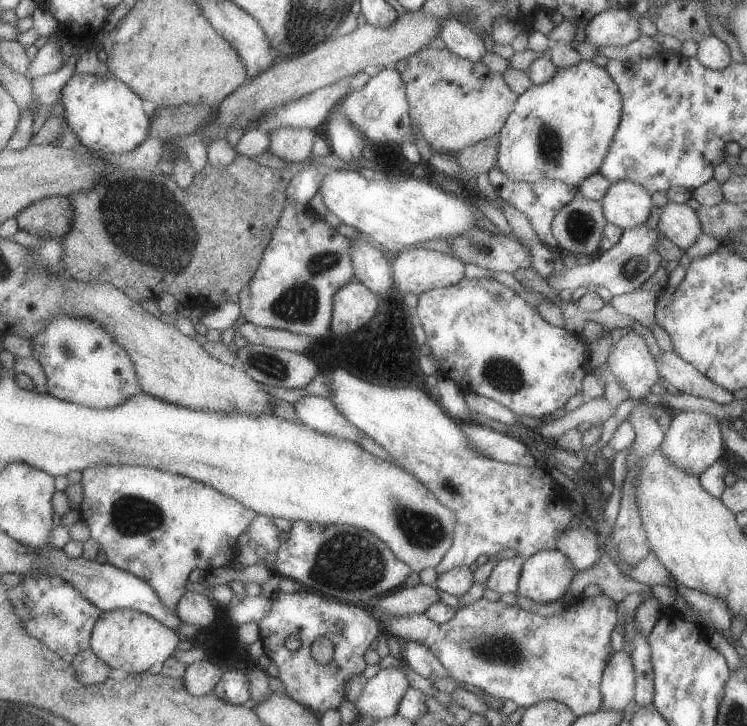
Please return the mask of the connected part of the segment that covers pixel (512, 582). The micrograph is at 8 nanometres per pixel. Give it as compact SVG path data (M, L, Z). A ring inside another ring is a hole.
M522 557L500 560L487 580L487 587L498 594L514 594L518 592L519 578L523 569Z

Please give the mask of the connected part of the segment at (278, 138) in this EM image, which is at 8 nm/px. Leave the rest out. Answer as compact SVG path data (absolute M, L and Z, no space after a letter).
M280 128L271 134L270 151L285 162L305 162L313 157L314 141L318 133L312 128Z

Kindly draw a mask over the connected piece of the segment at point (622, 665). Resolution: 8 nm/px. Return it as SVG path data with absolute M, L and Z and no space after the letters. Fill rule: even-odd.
M613 651L601 680L602 710L621 710L635 698L635 670L631 656Z

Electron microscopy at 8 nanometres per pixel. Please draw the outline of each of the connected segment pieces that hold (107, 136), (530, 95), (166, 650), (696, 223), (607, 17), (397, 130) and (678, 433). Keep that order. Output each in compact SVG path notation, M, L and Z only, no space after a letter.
M75 71L62 88L60 98L67 124L93 151L132 152L151 137L152 117L144 108L144 97L110 72L100 76Z
M591 60L578 62L572 68L559 68L556 76L546 84L534 85L517 99L512 114L508 116L500 134L496 164L500 172L516 182L561 180L568 186L580 186L582 180L600 172L600 166L620 126L622 96L618 85L606 69Z
M120 609L105 611L96 625L93 649L110 668L121 669L124 675L142 674L152 666L163 667L165 662L180 649L183 637L155 616L140 610Z
M666 202L660 206L660 218L657 226L664 237L686 251L702 235L700 216L692 206L686 203Z
M629 9L602 11L586 26L586 42L597 47L628 46L642 34L640 22L632 18Z
M383 68L371 72L369 82L362 89L354 89L341 104L340 110L348 116L352 126L359 130L365 138L374 142L412 142L418 144L411 122L411 105L407 97L403 76L396 69Z
M682 411L671 420L660 450L680 470L700 477L710 470L714 462L723 458L725 452L722 438L720 421L716 416L698 411Z

